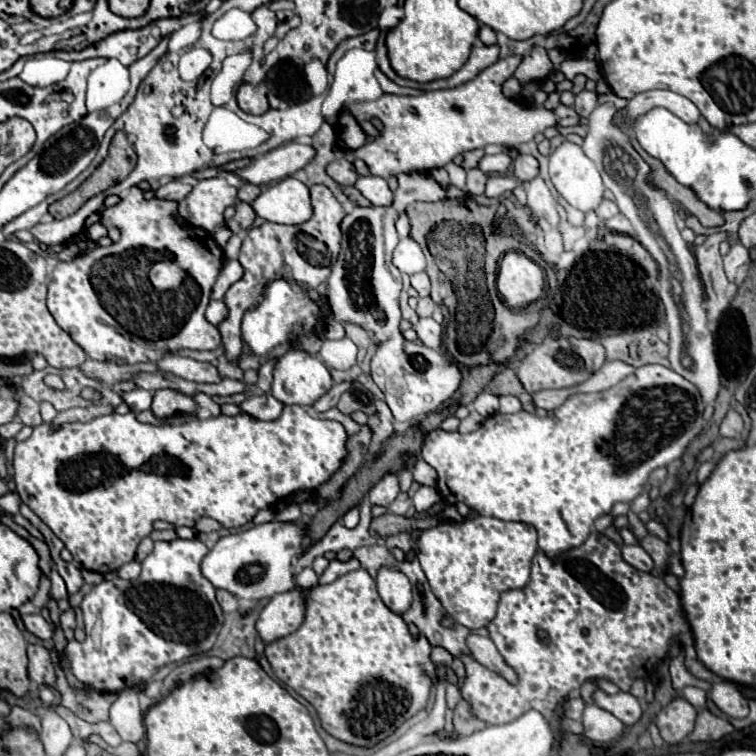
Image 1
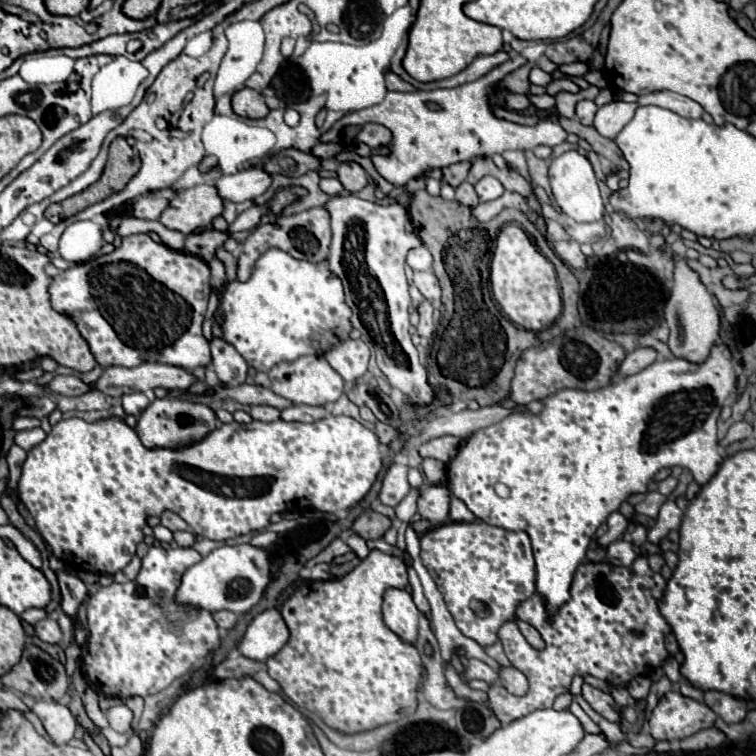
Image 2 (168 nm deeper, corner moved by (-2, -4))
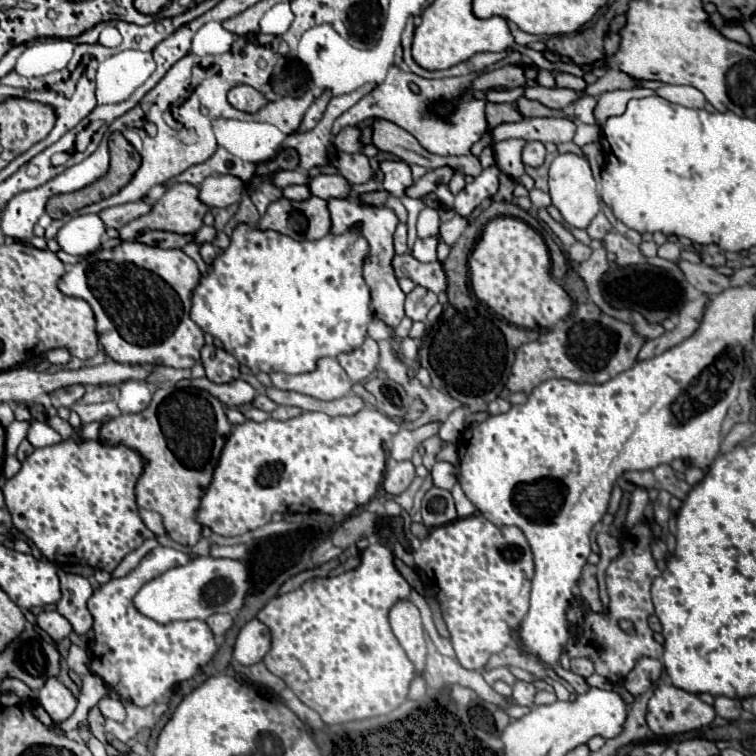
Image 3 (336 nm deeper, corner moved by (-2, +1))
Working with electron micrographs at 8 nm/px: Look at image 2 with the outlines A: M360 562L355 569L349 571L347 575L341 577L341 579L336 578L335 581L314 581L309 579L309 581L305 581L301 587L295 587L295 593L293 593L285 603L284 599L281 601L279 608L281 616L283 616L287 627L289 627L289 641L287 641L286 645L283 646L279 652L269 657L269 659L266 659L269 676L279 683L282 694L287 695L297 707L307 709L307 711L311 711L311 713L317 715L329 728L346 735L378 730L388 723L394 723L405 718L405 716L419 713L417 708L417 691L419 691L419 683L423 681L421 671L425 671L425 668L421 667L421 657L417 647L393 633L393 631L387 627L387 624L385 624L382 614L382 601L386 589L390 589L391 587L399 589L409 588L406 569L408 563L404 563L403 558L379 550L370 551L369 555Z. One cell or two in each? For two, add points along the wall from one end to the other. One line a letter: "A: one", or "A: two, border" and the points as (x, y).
A: one

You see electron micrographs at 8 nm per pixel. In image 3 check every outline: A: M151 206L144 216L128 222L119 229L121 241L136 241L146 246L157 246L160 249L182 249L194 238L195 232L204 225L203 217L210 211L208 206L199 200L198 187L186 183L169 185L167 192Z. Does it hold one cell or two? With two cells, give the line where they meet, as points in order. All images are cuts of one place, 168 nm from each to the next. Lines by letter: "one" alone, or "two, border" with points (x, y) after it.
A: two, border (193, 235), (147, 229), (141, 231), (134, 240)

